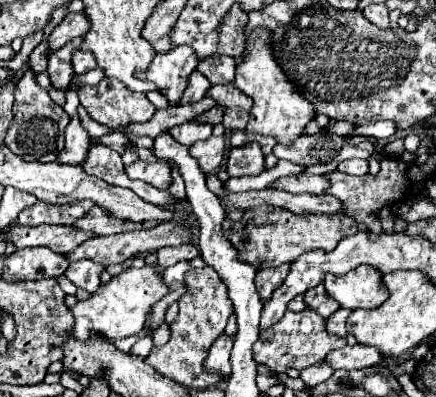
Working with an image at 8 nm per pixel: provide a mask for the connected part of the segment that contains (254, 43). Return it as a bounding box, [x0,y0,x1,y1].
[236,33,316,145]

